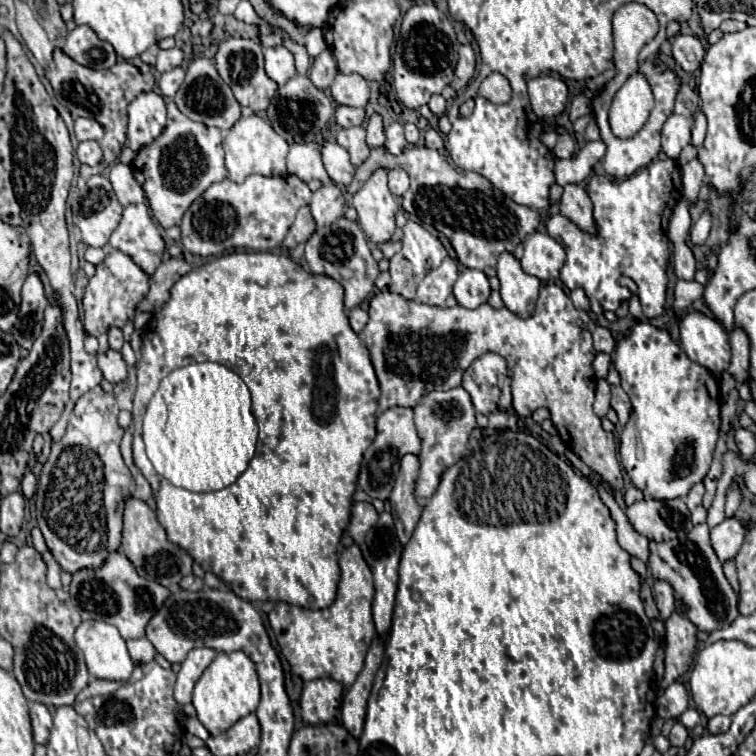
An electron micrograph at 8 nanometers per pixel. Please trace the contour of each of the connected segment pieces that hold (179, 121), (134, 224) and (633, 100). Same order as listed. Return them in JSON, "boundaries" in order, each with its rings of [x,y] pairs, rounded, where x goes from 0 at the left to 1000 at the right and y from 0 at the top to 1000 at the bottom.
{"boundaries":[[[[221,132],[221,167],[200,190],[184,196],[181,206],[173,214],[176,230],[187,243],[202,288],[221,304],[237,299],[245,278],[284,241],[303,238],[298,222],[298,198],[295,185],[300,175],[269,167],[266,161],[250,159],[237,148],[231,135]]],[[[192,270],[168,272],[152,307],[147,310],[144,328],[168,336],[194,365],[202,365],[213,349],[218,320]]],[[[829,103],[829,108],[821,114],[821,119],[813,124],[808,148],[806,148],[806,161],[808,172],[819,183],[835,183],[851,161],[856,161],[856,151],[861,148],[864,132],[851,127],[835,127],[832,119],[845,119],[845,116],[858,116],[853,103]]]]}

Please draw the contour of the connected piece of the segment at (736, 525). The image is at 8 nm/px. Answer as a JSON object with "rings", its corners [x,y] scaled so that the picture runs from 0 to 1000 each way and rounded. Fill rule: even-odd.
{"rings":[[[972,683],[959,685],[954,693],[948,693],[940,701],[940,717],[943,717],[946,730],[954,743],[972,738],[972,733],[978,730],[978,725],[983,720],[983,709],[985,709],[985,698]]]}

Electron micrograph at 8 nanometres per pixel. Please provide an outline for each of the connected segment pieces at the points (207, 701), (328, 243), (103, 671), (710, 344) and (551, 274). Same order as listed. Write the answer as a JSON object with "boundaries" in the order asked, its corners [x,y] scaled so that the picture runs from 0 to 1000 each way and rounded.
{"boundaries":[[[[321,862],[287,865],[276,884],[266,892],[255,913],[255,934],[261,939],[263,955],[279,968],[279,974],[295,971],[313,952],[337,942],[343,931],[343,897],[337,878]]],[[[456,286],[446,288],[438,299],[419,302],[403,320],[403,344],[414,362],[433,362],[446,370],[456,384],[456,407],[475,405],[496,381],[496,368],[501,365],[501,352],[491,339],[488,320],[470,291]]],[[[107,823],[99,849],[112,868],[115,886],[134,899],[168,899],[179,884],[157,833],[142,823]]],[[[909,413],[898,429],[901,437],[901,460],[906,468],[940,489],[943,495],[954,495],[962,489],[967,476],[967,460],[959,434],[933,418],[930,413]]],[[[705,307],[694,315],[694,333],[689,352],[697,362],[710,365],[716,373],[734,370],[747,347],[747,331],[721,307]]]]}

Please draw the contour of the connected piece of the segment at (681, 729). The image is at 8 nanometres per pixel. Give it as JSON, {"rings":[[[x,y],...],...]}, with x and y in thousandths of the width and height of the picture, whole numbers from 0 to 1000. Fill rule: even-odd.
{"rings":[[[893,955],[890,963],[888,963],[888,971],[885,971],[888,987],[903,987],[903,984],[909,981],[909,976],[911,976],[909,963],[906,963],[901,955]]]}

